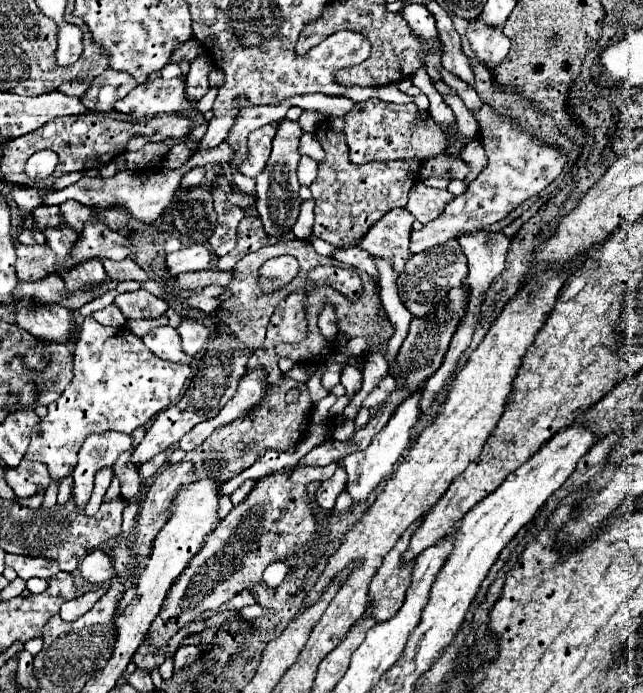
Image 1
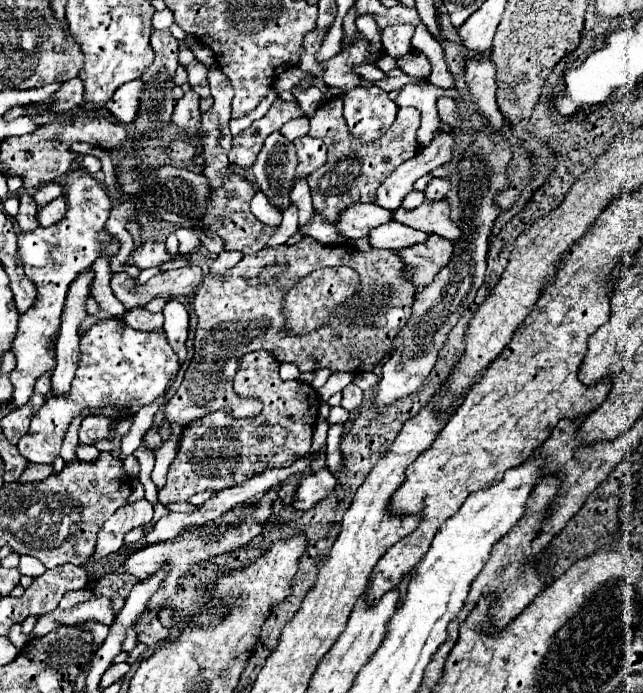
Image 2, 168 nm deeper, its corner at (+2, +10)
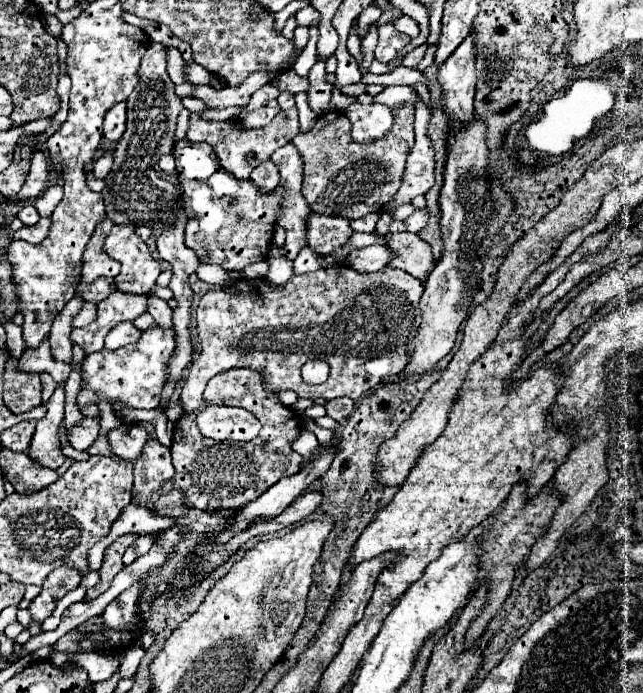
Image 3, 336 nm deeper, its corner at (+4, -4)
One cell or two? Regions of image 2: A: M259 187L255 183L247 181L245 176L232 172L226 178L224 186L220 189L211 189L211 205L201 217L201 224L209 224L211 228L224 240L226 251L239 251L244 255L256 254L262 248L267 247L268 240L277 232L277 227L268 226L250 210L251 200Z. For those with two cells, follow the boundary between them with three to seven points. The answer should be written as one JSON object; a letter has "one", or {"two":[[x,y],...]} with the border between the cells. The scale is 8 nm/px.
{"A":"one"}

